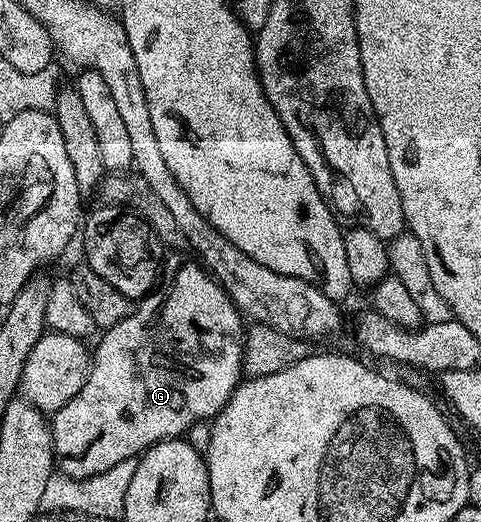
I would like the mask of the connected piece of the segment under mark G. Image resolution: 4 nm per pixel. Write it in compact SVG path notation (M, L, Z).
M189 260L180 262L167 275L166 282L164 282L164 277L161 284L157 286L156 291L141 298L130 316L124 318L120 323L116 323L112 328L105 330L101 334L102 338L100 338L101 336L97 338L97 341L99 340L98 346L93 346L90 374L84 383L84 387L80 387L78 394L68 403L64 403L64 407L60 407L60 411L53 414L52 417L54 459L57 472L68 475L69 477L91 477L97 473L108 471L108 467L116 467L116 463L124 463L124 459L138 457L143 451L154 446L157 441L169 441L171 439L181 438L189 432L195 421L209 422L213 419L225 407L231 392L237 389L243 380L242 343L244 340L244 318L232 303L230 296L214 280L213 276L197 260Z

